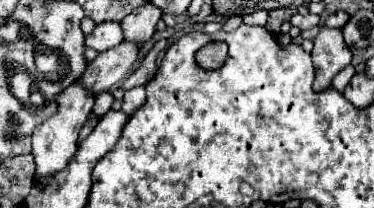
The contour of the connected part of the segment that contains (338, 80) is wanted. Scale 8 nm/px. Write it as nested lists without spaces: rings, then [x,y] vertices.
[[[348,65],[334,77],[332,87],[334,87],[340,93],[343,93],[344,89],[355,73],[356,71],[353,65]]]

